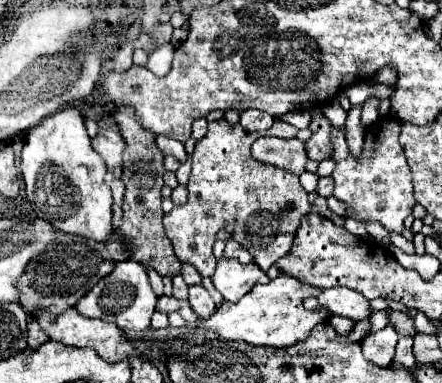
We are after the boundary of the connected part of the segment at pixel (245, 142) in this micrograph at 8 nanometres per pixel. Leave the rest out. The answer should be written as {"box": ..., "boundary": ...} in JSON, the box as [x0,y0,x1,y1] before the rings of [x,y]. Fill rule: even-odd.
{"box":[164,119,310,277],"boundary":[[[226,119],[208,123],[208,133],[204,139],[196,141],[196,149],[192,155],[188,203],[182,207],[174,207],[170,213],[164,215],[164,229],[174,245],[178,259],[182,263],[194,265],[202,277],[211,277],[214,274],[217,260],[212,255],[212,245],[220,229],[226,229],[240,243],[240,247],[244,247],[254,257],[254,263],[264,271],[268,271],[272,263],[276,263],[290,251],[300,217],[310,211],[310,205],[304,207],[300,205],[308,203],[308,193],[302,189],[299,177],[292,175],[286,169],[254,161],[250,153],[252,143],[254,143],[254,133],[244,131],[240,123],[230,125]]]}

